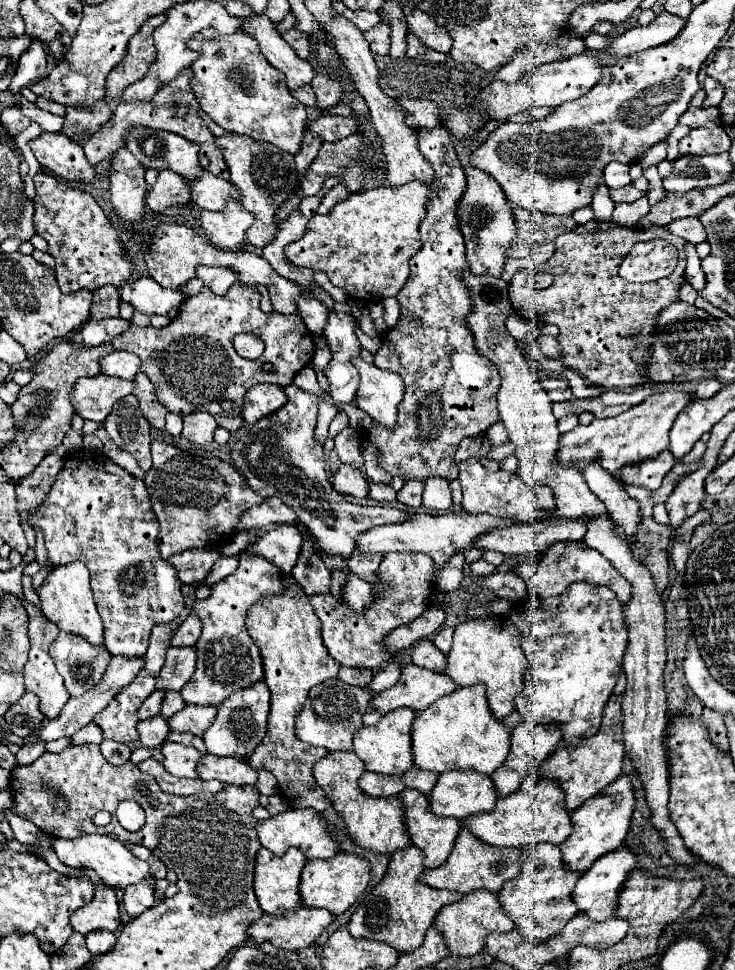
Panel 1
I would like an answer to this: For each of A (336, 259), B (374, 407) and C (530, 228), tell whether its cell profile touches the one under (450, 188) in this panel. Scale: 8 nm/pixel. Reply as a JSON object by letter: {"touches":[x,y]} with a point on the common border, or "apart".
{"A":{"touches":[419,246]},"B":{"touches":[399,402]},"C":"apart"}

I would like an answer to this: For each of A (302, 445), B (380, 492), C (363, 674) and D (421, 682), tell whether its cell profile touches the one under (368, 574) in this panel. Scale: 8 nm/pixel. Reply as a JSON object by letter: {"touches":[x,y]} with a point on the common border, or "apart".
{"A":{"touches":[351,554]},"B":"apart","C":"apart","D":"apart"}

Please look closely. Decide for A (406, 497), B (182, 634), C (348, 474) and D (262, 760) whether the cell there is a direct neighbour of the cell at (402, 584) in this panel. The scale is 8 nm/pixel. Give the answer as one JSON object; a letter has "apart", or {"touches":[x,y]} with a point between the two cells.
{"A":"apart","B":"apart","C":"apart","D":{"touches":[321,633]}}

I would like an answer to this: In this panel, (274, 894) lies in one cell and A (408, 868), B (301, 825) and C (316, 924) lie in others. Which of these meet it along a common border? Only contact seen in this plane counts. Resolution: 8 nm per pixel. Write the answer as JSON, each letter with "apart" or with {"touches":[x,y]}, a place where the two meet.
{"A":"apart","B":{"touches":[286,851]},"C":{"touches":[283,912]}}

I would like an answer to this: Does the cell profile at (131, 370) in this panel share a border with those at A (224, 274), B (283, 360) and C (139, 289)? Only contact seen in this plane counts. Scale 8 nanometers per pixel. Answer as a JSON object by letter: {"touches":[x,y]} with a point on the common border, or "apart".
{"A":"apart","B":{"touches":[134,354]},"C":"apart"}

